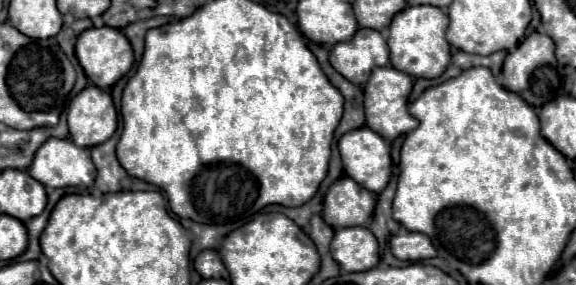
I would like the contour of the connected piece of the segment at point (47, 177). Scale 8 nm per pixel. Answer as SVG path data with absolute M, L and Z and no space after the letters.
M47 139L39 149L29 167L29 175L45 187L77 187L87 189L95 183L95 165L91 153L85 147L77 147L71 139Z

